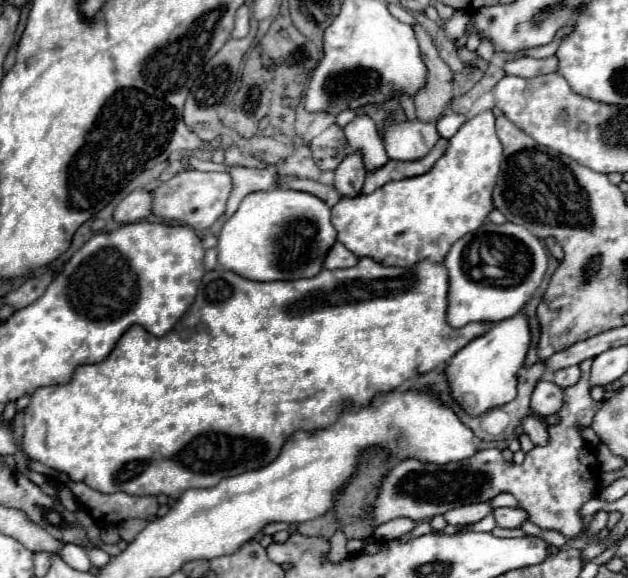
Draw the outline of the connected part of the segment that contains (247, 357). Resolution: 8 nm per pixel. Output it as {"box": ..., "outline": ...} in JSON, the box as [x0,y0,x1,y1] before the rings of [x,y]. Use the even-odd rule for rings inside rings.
{"box":[23,257,489,499],"outline":[[[363,257],[355,267],[349,267],[349,269],[323,269],[315,279],[297,279],[297,281],[271,281],[271,283],[259,283],[259,281],[251,281],[251,279],[245,279],[233,271],[225,271],[225,269],[213,269],[209,273],[205,273],[201,285],[199,285],[199,293],[195,297],[195,303],[191,305],[191,309],[179,319],[179,325],[175,325],[167,335],[163,337],[155,337],[151,335],[149,331],[145,331],[141,325],[131,325],[127,329],[127,333],[121,335],[121,339],[117,341],[117,345],[113,347],[113,351],[107,355],[105,361],[101,363],[93,363],[93,365],[79,365],[71,377],[69,383],[59,383],[59,385],[49,385],[49,387],[39,387],[33,395],[31,395],[31,403],[29,407],[24,410],[24,434],[23,434],[23,452],[25,455],[29,455],[31,459],[35,461],[41,461],[45,463],[47,467],[51,469],[57,469],[57,471],[63,471],[71,477],[71,481],[83,481],[87,483],[91,489],[97,489],[101,493],[117,493],[117,491],[125,491],[129,495],[159,495],[159,493],[165,493],[173,499],[177,499],[183,491],[187,489],[193,489],[193,487],[213,487],[215,483],[219,483],[221,479],[229,477],[229,475],[239,475],[243,471],[251,471],[251,469],[259,469],[259,467],[265,467],[267,463],[271,463],[271,459],[275,459],[275,455],[281,451],[283,443],[287,441],[287,437],[297,431],[297,429],[315,429],[315,427],[329,427],[337,415],[341,413],[341,403],[345,399],[351,399],[355,403],[355,407],[361,407],[361,405],[367,405],[371,401],[371,397],[377,393],[377,391],[389,391],[389,389],[395,389],[395,387],[401,387],[407,379],[411,379],[415,373],[427,373],[443,363],[447,363],[447,359],[451,359],[461,347],[465,347],[471,339],[475,339],[477,335],[481,335],[483,331],[487,331],[489,323],[469,323],[467,327],[463,329],[453,329],[447,325],[445,321],[445,309],[447,309],[447,269],[443,265],[437,265],[437,263],[431,263],[427,259],[427,263],[417,263],[415,267],[409,267],[409,269],[399,269],[399,267],[383,267],[379,263],[375,263],[373,259],[367,259]]]}

